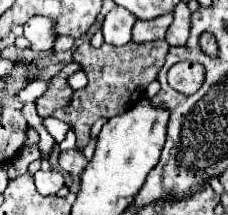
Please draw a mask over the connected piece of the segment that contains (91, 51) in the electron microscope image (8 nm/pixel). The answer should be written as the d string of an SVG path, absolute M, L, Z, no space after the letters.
M165 39L151 41L151 43L127 43L123 47L113 47L103 43L99 49L91 47L91 43L81 43L73 53L73 59L81 63L83 71L89 77L87 87L73 93L73 101L65 107L54 112L52 117L73 125L77 135L77 149L83 149L89 143L89 131L93 123L101 117L113 117L121 111L133 107L133 93L135 103L143 97L145 87L157 79L159 69L165 63L169 43Z

